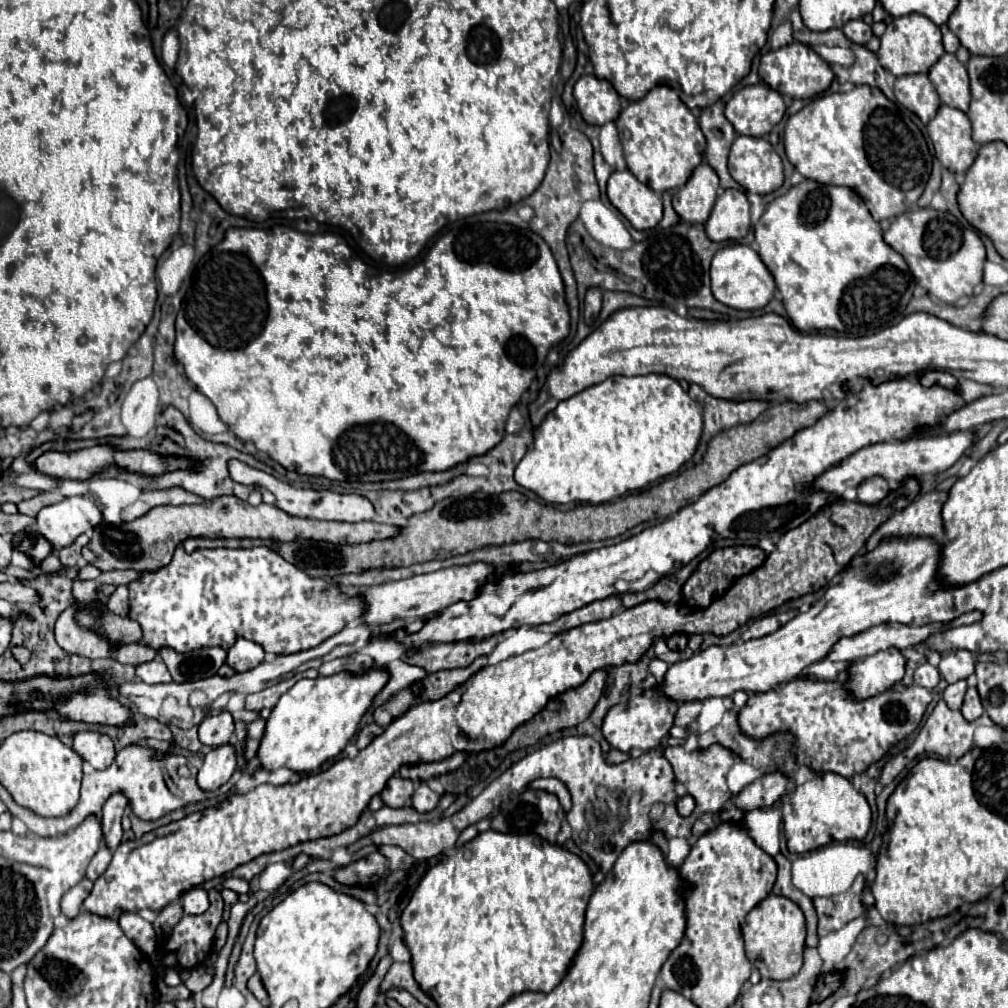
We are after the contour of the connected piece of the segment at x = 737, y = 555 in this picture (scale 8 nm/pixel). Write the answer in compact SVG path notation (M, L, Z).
M725 547L725 549L715 549L705 561L699 563L699 567L691 573L691 577L685 581L681 593L683 593L683 605L695 607L695 609L705 609L711 605L713 599L719 599L739 577L751 573L755 567L761 567L765 561L765 551L759 547Z

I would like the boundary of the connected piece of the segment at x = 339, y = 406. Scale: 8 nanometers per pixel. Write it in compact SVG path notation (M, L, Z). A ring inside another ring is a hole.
M459 221L459 223L451 223L449 227L451 229L445 231L433 243L433 247L427 251L427 255L417 265L413 265L409 269L397 269L397 271L377 271L377 269L365 265L357 255L353 255L353 251L349 249L349 245L341 237L331 235L331 233L307 235L307 233L295 231L291 227L273 227L271 231L263 231L263 229L229 229L225 233L223 241L217 243L209 253L205 253L197 263L191 287L185 293L183 307L181 307L181 311L177 315L177 323L175 323L175 327L177 327L175 357L183 365L185 375L189 377L189 381L203 395L207 395L213 401L213 405L217 407L219 417L227 423L227 427L241 441L255 443L255 447L259 451L265 451L271 459L281 463L285 469L297 471L301 475L305 475L305 473L307 475L321 475L321 477L327 477L327 479L333 479L333 481L387 481L387 479L401 479L401 477L407 477L407 475L415 475L415 473L421 473L421 471L445 471L445 469L455 467L457 463L467 461L469 457L483 455L483 453L487 453L489 449L493 449L501 441L501 435L505 433L505 419L507 419L511 407L519 401L521 393L531 385L531 381L535 377L535 369L539 367L539 363L545 361L551 345L559 343L569 333L569 309L567 309L567 303L565 303L563 279L561 279L561 273L557 269L557 263L555 263L549 247L547 247L547 243L537 233L525 229L525 235L523 235L523 229L507 225L507 223L467 223L467 221Z

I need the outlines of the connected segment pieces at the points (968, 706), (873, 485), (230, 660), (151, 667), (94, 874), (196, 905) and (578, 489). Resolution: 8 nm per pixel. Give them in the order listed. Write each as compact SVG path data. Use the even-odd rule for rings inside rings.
M971 683L971 685L967 687L967 693L965 693L965 701L963 701L961 711L963 711L965 719L969 719L969 721L975 721L977 717L983 715L983 705L981 705L981 701L979 701L975 683Z
M871 477L857 485L857 495L861 503L869 503L869 505L879 503L881 499L885 499L887 493L889 493L889 485L883 477Z
M237 639L235 645L227 651L227 665L233 667L237 673L255 669L259 663L263 663L263 659L263 647L247 639Z
M149 661L137 667L137 677L143 679L145 683L171 683L171 675L165 667L163 661Z
M101 843L99 851L95 853L95 857L91 859L91 863L89 863L89 867L87 867L87 877L89 877L91 881L95 881L95 879L97 879L97 877L107 869L111 857L113 857L111 849L109 849L105 843Z
M193 887L189 889L183 899L181 899L181 907L185 909L187 915L201 915L209 909L209 899L207 899L207 891L201 887Z
M615 375L583 389L581 393L561 401L547 413L541 427L535 431L533 449L521 459L515 469L515 481L539 495L547 503L603 503L623 497L627 491L637 491L649 483L675 473L697 449L703 417L697 403L683 391L677 379L669 375Z

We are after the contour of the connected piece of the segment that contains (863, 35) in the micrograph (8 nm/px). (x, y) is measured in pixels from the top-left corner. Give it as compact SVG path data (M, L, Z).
M855 19L855 21L849 21L845 27L843 27L843 33L857 45L867 45L867 41L873 37L871 33L871 27L863 21L863 19Z

